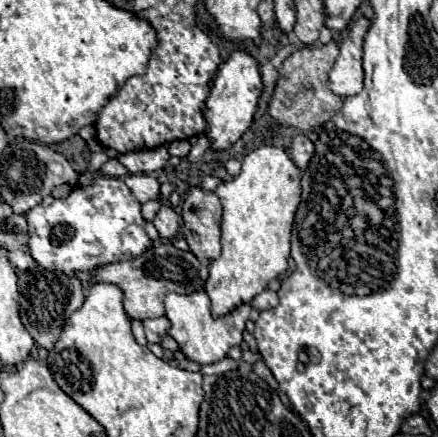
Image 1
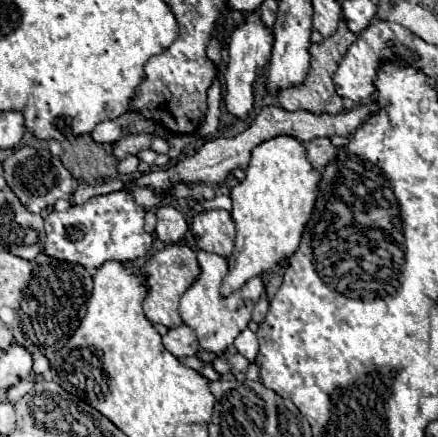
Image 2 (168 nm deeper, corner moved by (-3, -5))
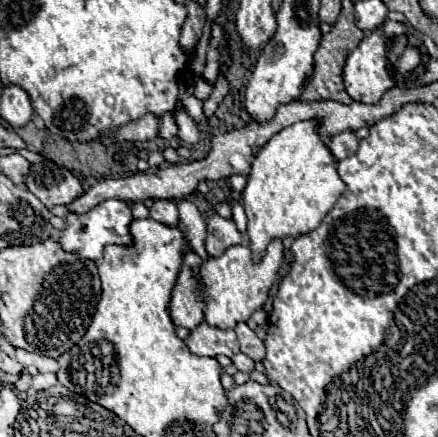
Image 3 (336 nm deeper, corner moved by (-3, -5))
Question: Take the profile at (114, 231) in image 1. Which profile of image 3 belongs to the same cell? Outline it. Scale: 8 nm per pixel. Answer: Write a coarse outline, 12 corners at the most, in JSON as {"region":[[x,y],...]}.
{"region":[[109,199],[65,213],[57,243],[97,261],[107,245],[133,243],[133,215]]}

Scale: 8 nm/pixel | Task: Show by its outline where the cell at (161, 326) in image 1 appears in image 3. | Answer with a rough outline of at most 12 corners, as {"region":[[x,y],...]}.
{"region":[[197,325],[185,339],[193,355],[233,357],[239,341],[233,329]]}

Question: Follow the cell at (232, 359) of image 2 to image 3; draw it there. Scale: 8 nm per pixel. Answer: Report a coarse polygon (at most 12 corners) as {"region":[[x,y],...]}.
{"region":[[243,353],[233,355],[231,361],[239,371],[251,373],[253,363]]}

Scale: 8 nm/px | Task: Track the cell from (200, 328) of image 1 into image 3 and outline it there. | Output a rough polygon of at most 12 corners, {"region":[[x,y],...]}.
{"region":[[271,241],[247,245],[199,267],[205,323],[233,329],[267,301],[283,261]]}

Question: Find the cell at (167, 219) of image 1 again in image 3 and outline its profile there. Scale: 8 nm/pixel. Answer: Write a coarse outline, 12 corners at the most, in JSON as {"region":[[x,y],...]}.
{"region":[[157,199],[149,211],[169,227],[179,225],[179,211],[173,201]]}

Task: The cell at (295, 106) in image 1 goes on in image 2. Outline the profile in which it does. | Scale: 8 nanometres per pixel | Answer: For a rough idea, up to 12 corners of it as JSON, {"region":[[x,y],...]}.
{"region":[[341,19],[335,35],[309,47],[301,85],[279,91],[287,111],[339,113],[331,75],[357,35]]}

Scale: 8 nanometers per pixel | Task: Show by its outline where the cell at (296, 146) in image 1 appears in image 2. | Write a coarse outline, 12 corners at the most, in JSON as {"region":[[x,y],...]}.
{"region":[[327,137],[309,141],[307,159],[323,169],[339,153]]}

